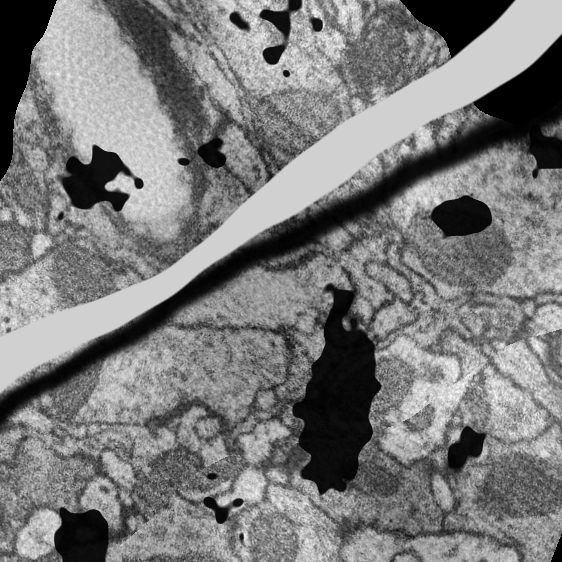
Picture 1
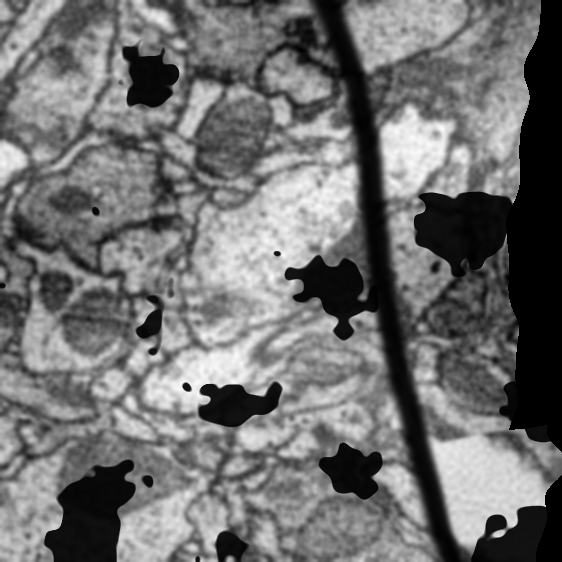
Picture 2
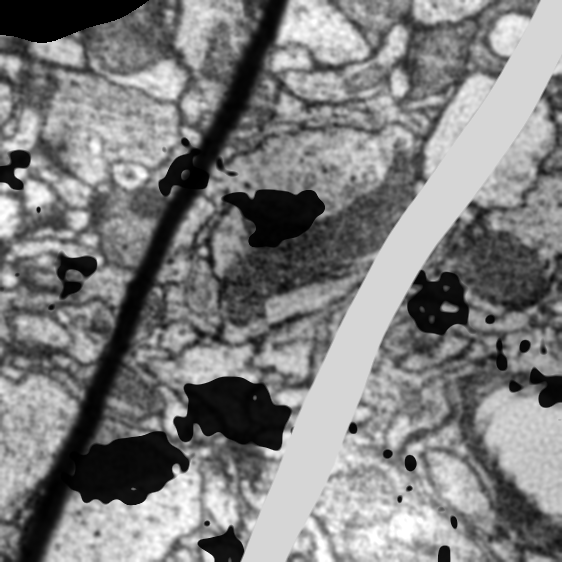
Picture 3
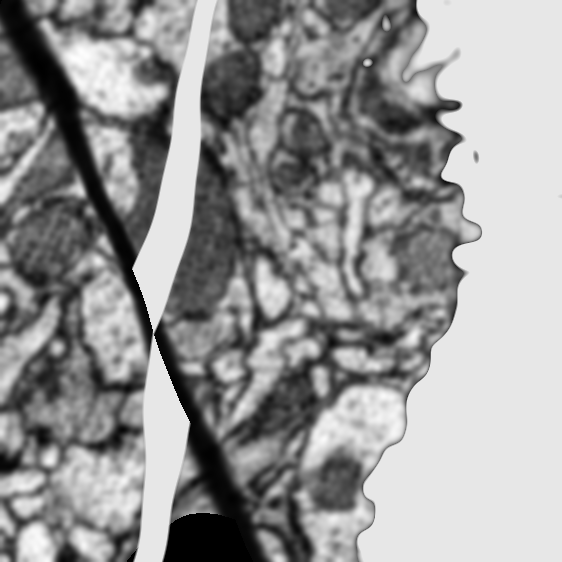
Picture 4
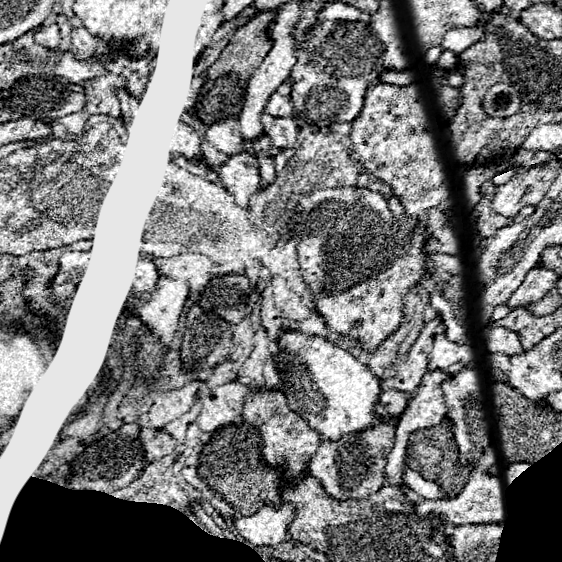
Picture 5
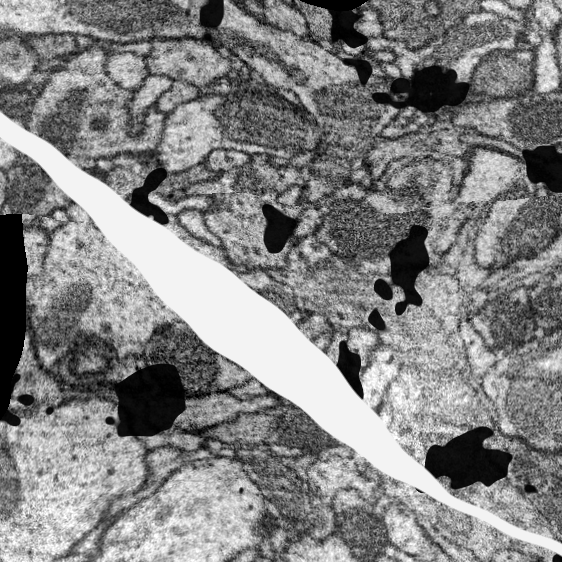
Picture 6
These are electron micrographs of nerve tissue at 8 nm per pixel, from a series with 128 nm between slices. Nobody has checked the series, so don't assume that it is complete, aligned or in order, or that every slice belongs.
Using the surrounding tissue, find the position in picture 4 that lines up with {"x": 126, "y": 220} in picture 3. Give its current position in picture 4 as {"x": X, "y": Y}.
{"x": 64, "y": 407}

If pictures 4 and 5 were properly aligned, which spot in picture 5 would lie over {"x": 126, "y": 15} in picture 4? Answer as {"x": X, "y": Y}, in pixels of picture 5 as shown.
{"x": 331, "y": 471}

